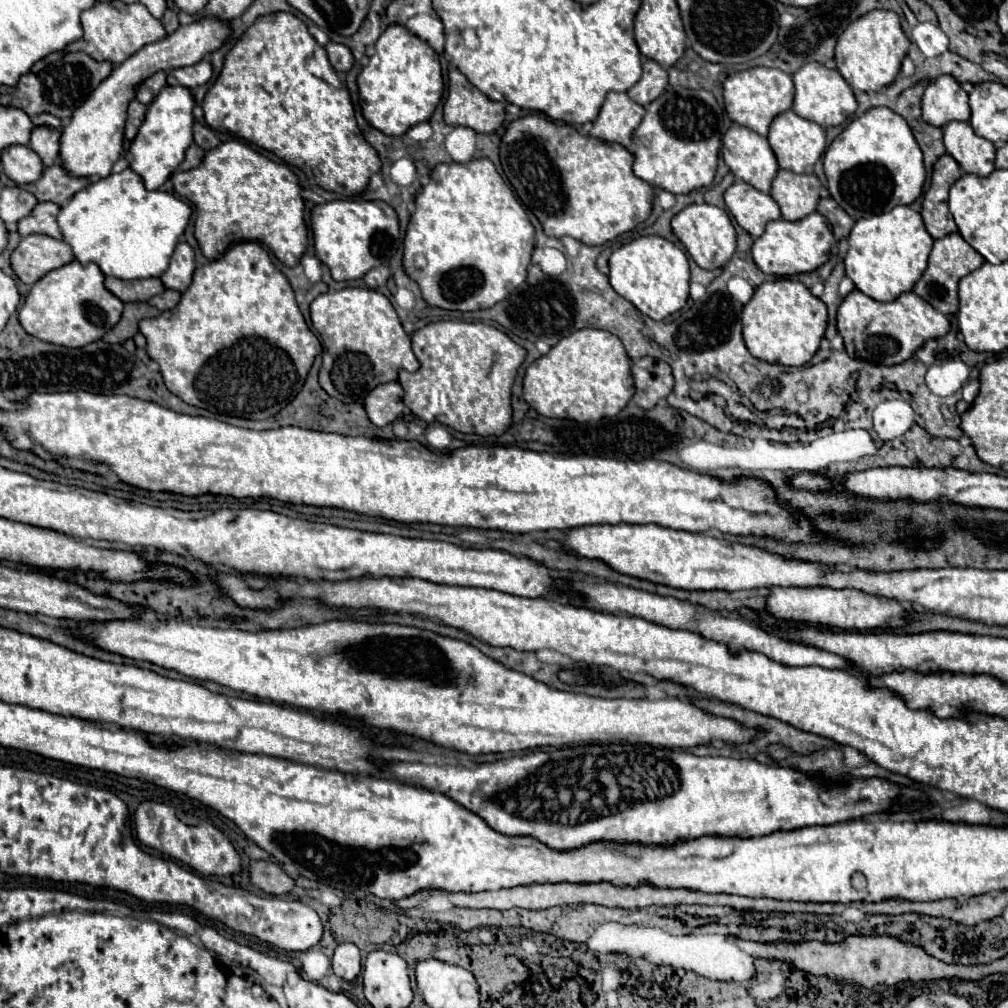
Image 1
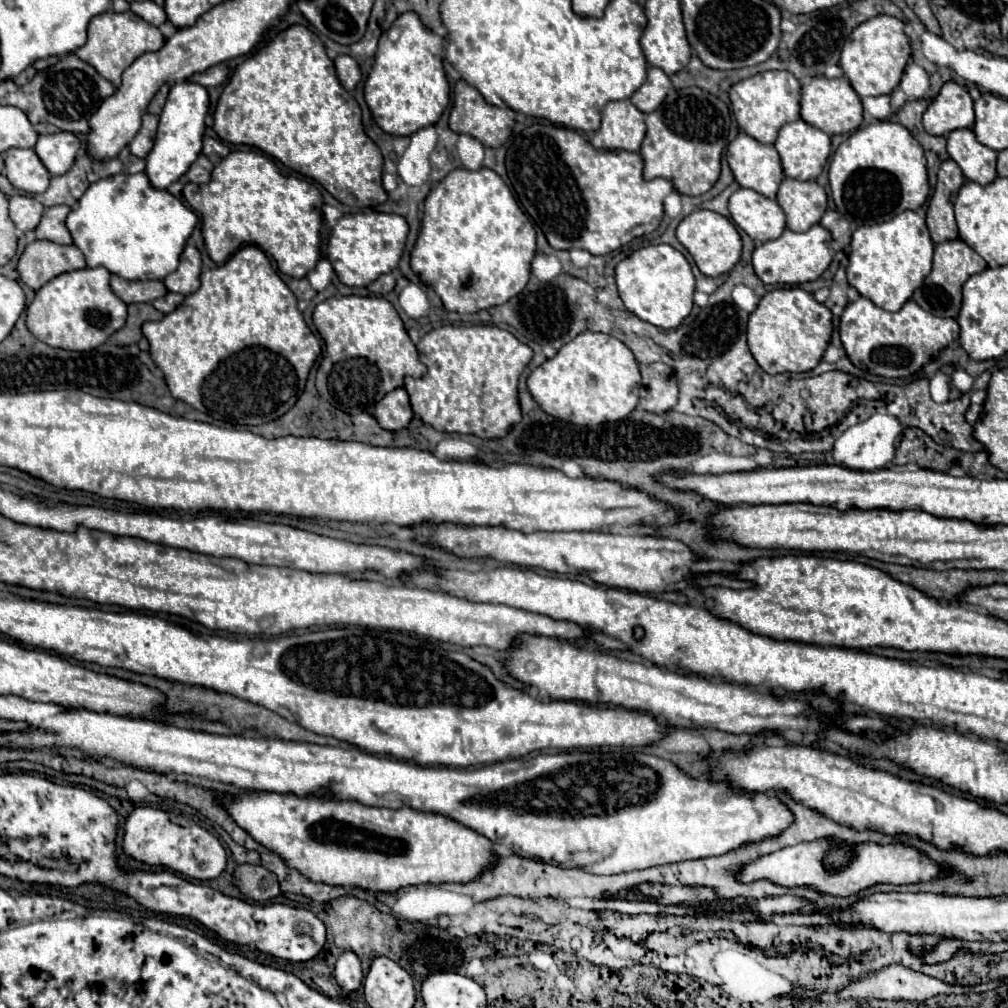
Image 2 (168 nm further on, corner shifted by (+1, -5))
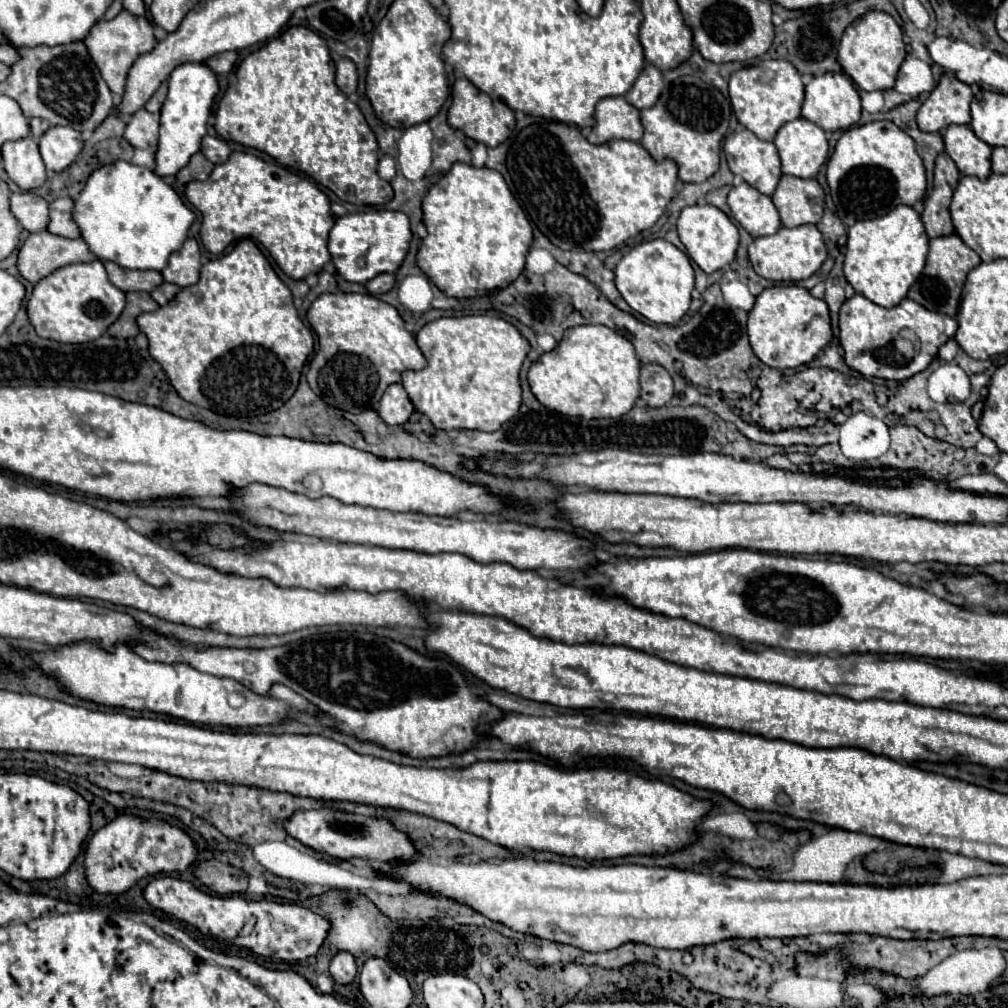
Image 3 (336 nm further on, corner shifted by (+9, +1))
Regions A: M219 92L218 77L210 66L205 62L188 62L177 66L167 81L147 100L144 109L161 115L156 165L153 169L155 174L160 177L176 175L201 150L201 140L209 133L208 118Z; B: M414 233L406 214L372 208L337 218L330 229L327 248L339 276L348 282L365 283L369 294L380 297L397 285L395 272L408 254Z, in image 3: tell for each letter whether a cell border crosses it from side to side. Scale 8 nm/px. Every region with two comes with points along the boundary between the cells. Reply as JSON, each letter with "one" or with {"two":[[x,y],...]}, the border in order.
{"A":{"two":[[167,81],[167,93],[161,105],[160,113]]},"B":{"two":[[394,273],[377,273],[365,283]]}}

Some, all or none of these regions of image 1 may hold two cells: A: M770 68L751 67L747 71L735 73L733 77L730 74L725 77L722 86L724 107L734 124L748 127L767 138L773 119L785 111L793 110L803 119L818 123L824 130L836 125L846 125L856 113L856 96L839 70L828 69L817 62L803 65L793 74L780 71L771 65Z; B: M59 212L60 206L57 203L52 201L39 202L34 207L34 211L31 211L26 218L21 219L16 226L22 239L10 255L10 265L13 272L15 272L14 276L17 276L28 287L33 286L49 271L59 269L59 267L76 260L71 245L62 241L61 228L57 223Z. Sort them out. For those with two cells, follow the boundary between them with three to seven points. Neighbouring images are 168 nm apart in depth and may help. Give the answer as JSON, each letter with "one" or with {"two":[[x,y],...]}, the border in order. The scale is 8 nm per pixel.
{"A":{"two":[[792,74],[794,87],[792,109]]},"B":{"two":[[22,237],[26,234],[42,233],[61,240]]}}

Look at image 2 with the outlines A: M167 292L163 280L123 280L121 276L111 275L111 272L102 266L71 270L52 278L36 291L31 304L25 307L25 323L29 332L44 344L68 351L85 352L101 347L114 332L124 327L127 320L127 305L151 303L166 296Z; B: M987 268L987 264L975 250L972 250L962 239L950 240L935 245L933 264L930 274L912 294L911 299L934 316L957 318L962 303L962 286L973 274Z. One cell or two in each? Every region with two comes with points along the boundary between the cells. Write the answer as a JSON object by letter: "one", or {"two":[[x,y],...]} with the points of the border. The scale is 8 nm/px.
{"A":{"two":[[111,275],[109,288],[127,304]]},"B":"one"}

